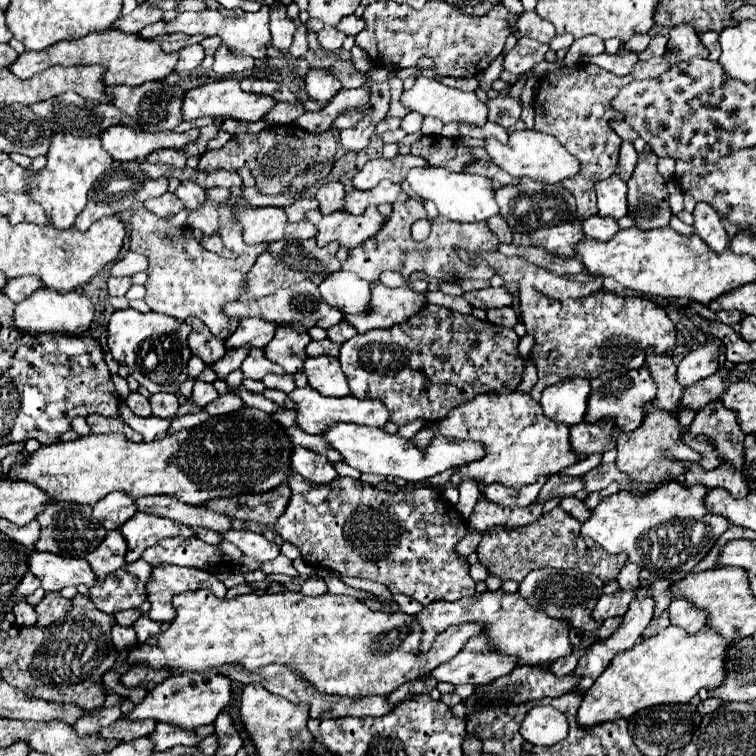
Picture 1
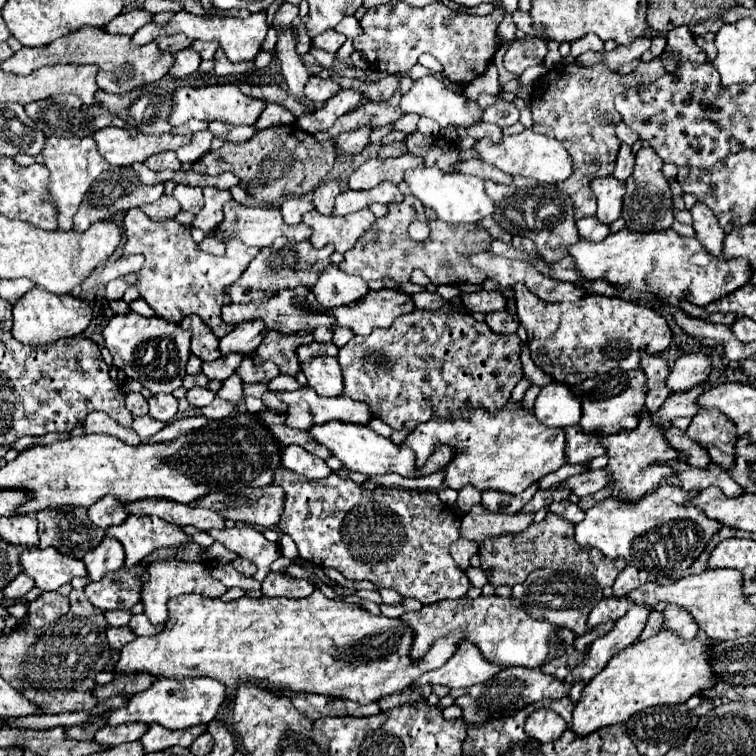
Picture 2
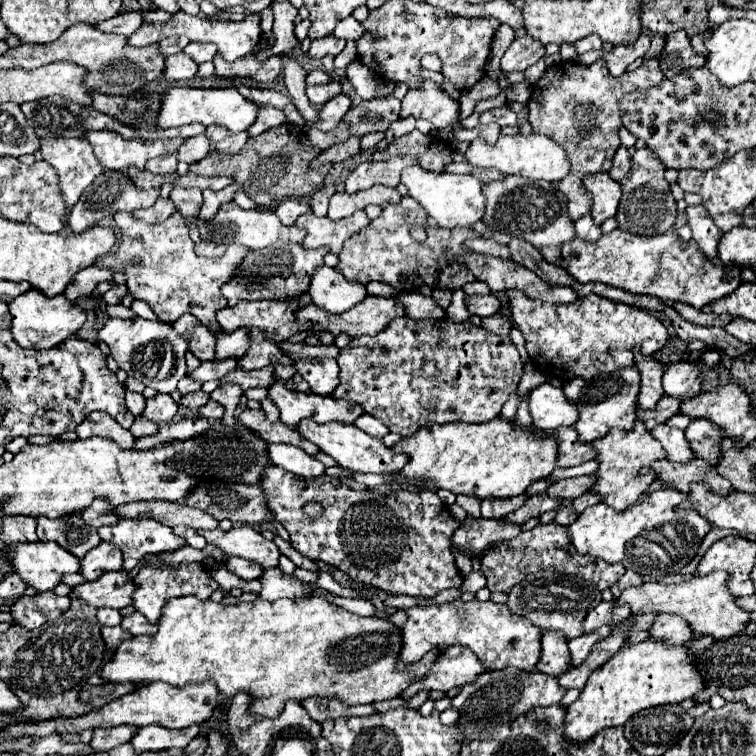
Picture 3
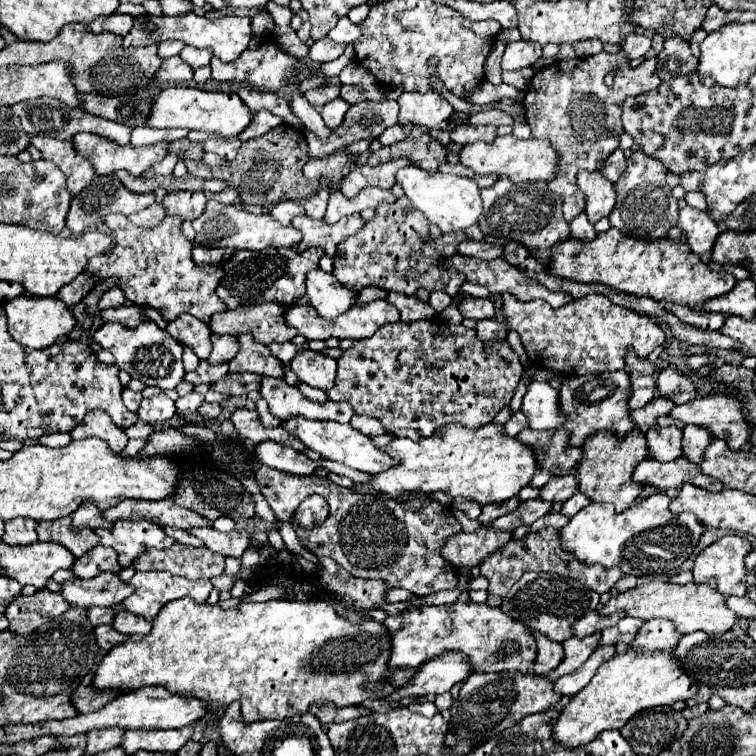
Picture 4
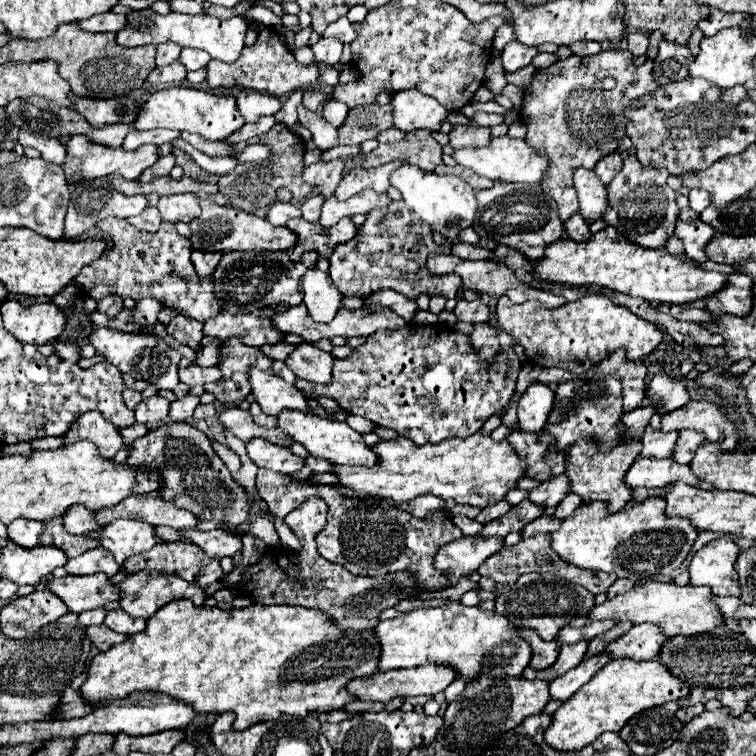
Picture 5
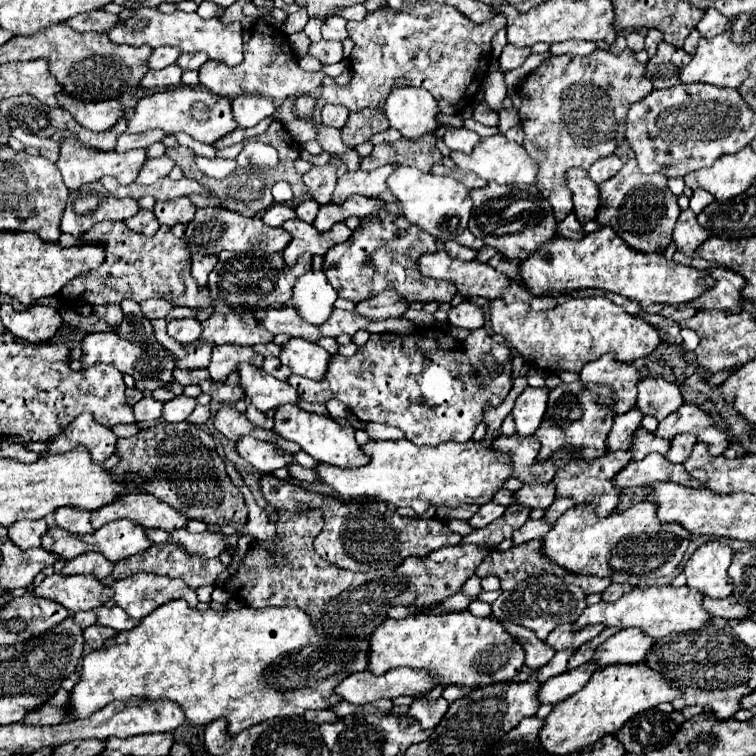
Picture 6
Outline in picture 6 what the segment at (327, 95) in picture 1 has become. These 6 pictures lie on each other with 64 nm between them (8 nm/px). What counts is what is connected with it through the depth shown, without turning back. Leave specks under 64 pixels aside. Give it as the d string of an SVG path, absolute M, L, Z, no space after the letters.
M300 96L298 100L296 100L296 112L298 112L298 116L302 118L302 116L312 116L312 112L314 112L314 106L316 106L316 98L314 96Z

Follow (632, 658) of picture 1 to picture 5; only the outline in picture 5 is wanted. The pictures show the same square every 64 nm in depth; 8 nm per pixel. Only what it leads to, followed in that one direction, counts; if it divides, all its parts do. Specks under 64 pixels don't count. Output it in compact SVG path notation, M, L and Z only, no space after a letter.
M614 658L556 710L554 720L546 730L546 740L556 750L574 752L592 744L592 740L596 740L596 736L600 736L606 730L620 732L622 726L634 714L670 700L682 700L688 694L688 686L676 676L672 676L670 670L662 666L658 660L636 662L630 658Z

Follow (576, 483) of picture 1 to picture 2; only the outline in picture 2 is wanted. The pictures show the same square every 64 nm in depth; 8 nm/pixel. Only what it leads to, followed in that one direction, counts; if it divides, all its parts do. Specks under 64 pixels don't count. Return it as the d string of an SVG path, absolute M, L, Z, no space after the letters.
M558 486L550 488L550 490L538 490L534 494L534 498L520 510L520 512L538 512L542 506L548 506L552 502L558 502L558 500L564 500L570 496L570 490L564 488L564 490L556 490Z

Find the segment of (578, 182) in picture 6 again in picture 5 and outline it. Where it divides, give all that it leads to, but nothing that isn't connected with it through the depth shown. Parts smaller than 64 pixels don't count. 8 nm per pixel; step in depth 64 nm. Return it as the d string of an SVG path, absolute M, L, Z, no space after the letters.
M578 168L574 172L574 188L578 192L580 200L580 214L590 224L600 220L608 208L608 194L606 186L600 182L600 178L584 168Z

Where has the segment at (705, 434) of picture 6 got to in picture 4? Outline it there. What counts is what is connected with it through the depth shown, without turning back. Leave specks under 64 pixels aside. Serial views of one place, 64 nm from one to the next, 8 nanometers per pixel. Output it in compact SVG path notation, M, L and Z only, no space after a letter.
M712 394L698 396L688 404L674 406L670 416L684 420L686 424L706 426L714 438L728 442L728 448L740 450L750 438L750 426L744 418L738 396L734 394Z

